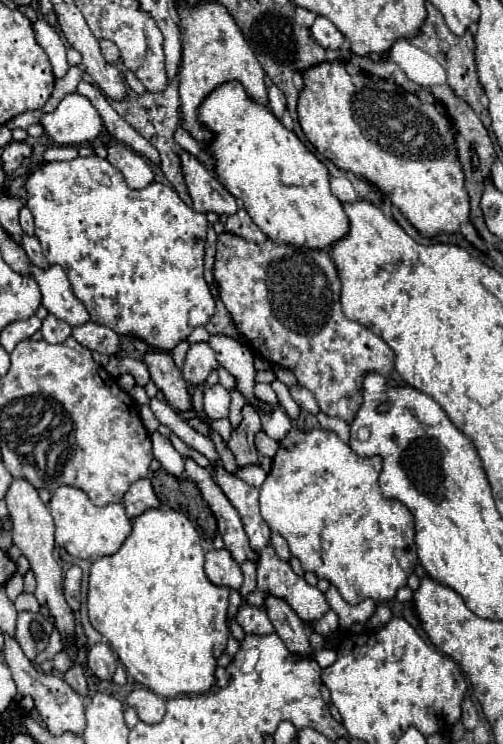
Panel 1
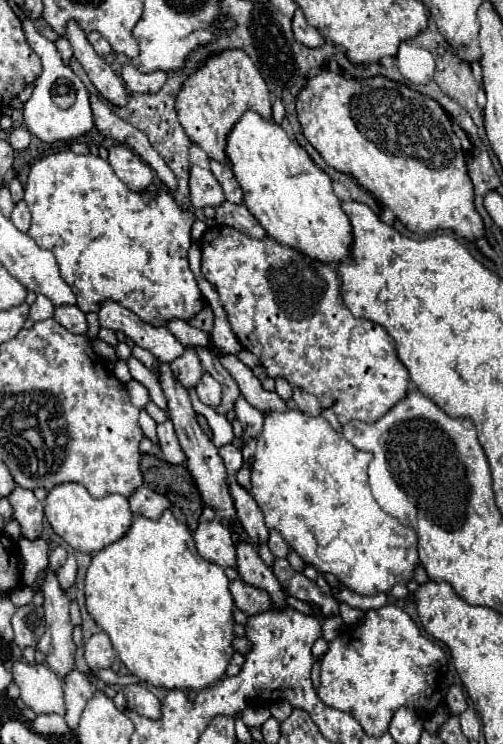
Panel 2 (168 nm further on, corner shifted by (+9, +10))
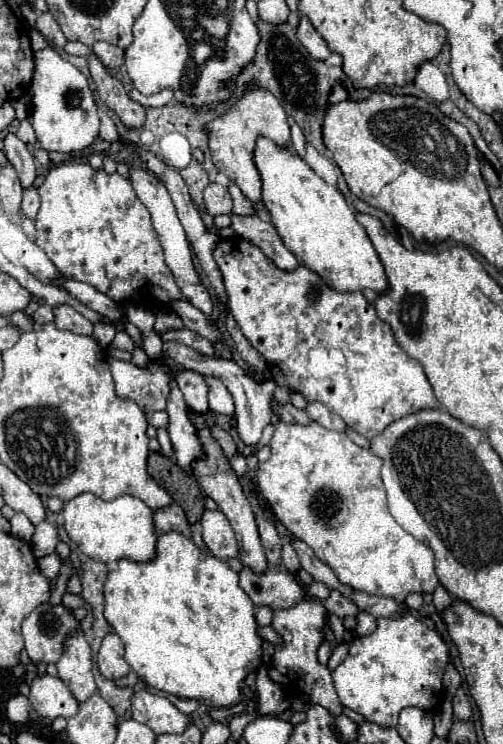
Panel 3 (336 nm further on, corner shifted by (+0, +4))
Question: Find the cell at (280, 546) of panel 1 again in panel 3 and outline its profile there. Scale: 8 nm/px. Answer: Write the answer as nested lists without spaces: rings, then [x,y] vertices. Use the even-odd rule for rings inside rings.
[[[288,540],[284,542],[284,548],[282,548],[282,566],[284,566],[288,572],[298,572],[298,568],[300,568],[298,554],[294,552],[294,548],[290,546]]]

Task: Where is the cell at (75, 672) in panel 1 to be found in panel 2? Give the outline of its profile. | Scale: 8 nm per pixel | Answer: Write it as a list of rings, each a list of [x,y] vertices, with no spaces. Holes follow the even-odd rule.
[[[69,672],[61,678],[63,682],[63,690],[65,690],[65,706],[67,706],[67,714],[65,714],[65,722],[71,728],[77,728],[79,716],[87,704],[87,700],[93,696],[93,688],[89,684],[89,680],[81,674],[81,672]]]

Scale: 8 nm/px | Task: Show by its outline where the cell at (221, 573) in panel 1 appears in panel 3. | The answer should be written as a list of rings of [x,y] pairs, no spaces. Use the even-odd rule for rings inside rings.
[[[206,508],[200,520],[200,526],[202,526],[202,538],[216,558],[226,560],[226,558],[238,556],[238,542],[236,542],[234,530],[228,518],[222,514],[222,510]]]

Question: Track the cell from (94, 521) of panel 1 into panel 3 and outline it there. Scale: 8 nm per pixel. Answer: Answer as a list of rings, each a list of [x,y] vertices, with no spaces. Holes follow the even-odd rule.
[[[80,494],[64,504],[64,528],[68,536],[78,544],[80,552],[98,562],[116,562],[130,558],[132,562],[150,562],[154,558],[154,546],[158,532],[154,528],[154,510],[140,498],[122,494],[110,502],[96,494]]]

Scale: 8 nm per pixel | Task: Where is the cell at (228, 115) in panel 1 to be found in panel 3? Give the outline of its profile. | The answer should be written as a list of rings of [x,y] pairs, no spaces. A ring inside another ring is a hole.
[[[258,138],[256,150],[254,150],[254,162],[262,176],[262,202],[266,204],[272,224],[276,226],[284,246],[296,256],[296,260],[314,270],[332,290],[336,292],[356,292],[356,290],[372,290],[376,294],[386,292],[388,278],[384,272],[384,266],[366,236],[364,228],[356,222],[356,212],[346,204],[342,192],[336,186],[326,184],[320,176],[314,174],[314,170],[296,154],[292,154],[288,148],[276,146],[268,138]]]

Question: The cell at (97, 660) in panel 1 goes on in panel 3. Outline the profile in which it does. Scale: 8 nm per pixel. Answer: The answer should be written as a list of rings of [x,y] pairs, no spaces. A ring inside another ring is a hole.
[[[110,632],[100,646],[98,652],[98,668],[104,678],[108,680],[120,680],[130,672],[130,666],[124,660],[124,644],[118,638],[118,634]]]

